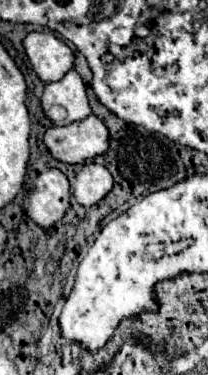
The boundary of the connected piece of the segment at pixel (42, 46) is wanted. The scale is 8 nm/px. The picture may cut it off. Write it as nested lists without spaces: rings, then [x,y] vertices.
[[[31,32],[23,40],[25,54],[43,82],[55,82],[73,68],[73,52],[53,32]]]

